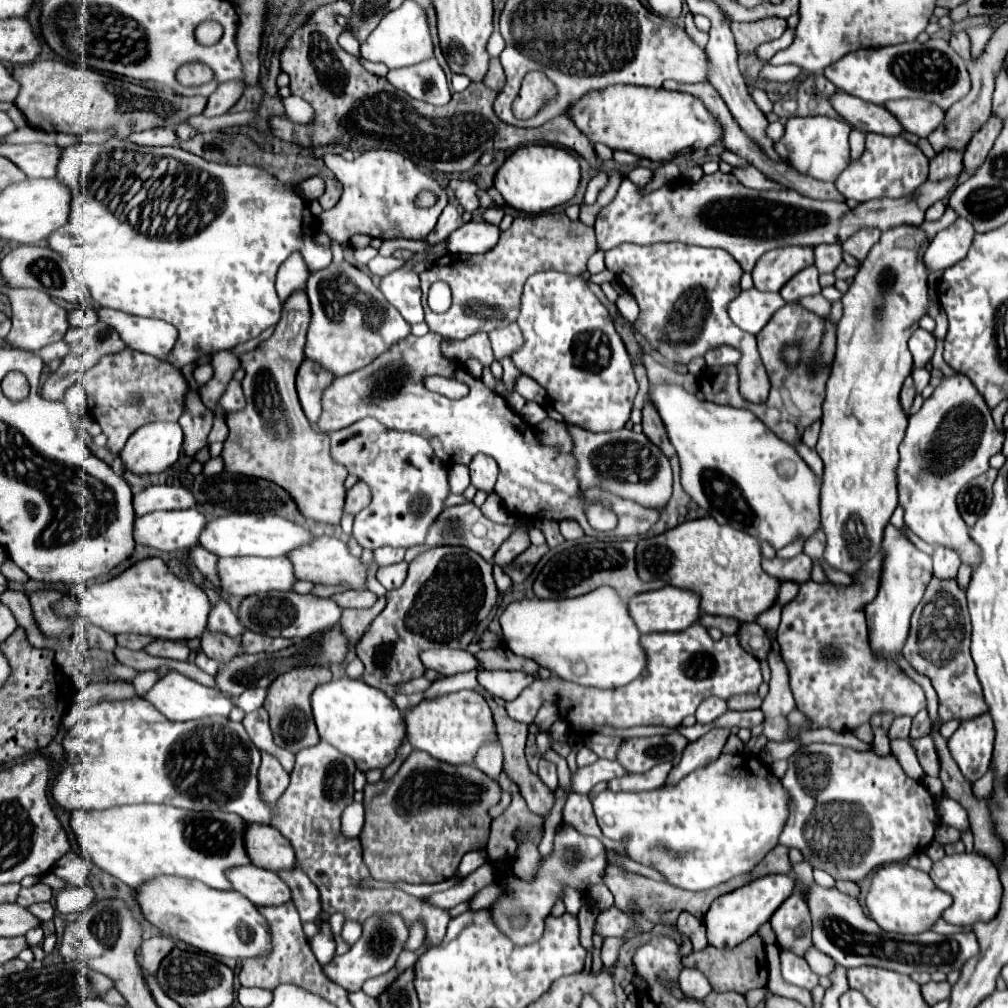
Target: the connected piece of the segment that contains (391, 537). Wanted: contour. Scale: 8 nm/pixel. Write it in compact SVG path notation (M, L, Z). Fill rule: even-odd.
M368 417L368 419L356 421L350 427L330 433L330 453L336 463L344 465L350 475L356 475L372 491L370 505L354 517L352 537L358 541L358 545L366 549L378 549L382 545L408 549L424 541L428 525L432 523L432 517L438 517L440 509L444 507L444 499L448 497L448 471L440 463L440 459L436 459L434 449L428 439L416 433L402 433L402 431L386 429L380 421Z

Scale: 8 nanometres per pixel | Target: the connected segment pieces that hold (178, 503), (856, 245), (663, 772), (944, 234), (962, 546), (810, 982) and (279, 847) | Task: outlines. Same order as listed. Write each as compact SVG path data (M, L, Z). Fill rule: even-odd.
M152 485L142 493L134 495L134 513L142 517L152 511L168 511L168 509L188 509L196 507L194 495L186 487L176 485Z
M860 229L860 231L856 231L852 237L848 237L848 239L842 243L842 247L844 247L844 251L848 251L852 257L856 257L858 261L862 261L862 259L868 255L868 251L878 243L880 235L882 235L880 229Z
M664 763L640 775L624 775L620 779L612 779L608 783L608 789L612 791L652 791L664 785L670 769L672 769L672 763Z
M958 217L948 229L940 231L928 245L928 249L924 253L926 269L930 273L942 271L942 269L962 261L968 253L972 237L974 237L972 225L968 225L968 221L960 221L960 217Z
M958 373L954 377L944 377L944 381L936 387L932 397L924 401L922 409L908 417L906 437L900 443L900 461L898 461L896 477L898 477L898 501L904 507L906 527L932 545L944 545L956 549L962 561L968 563L970 567L976 567L976 547L972 545L968 527L958 513L956 495L966 483L970 483L974 477L990 469L988 459L1002 449L1002 441L1004 435L994 427L986 401L980 397L972 381L968 381L968 377Z
M782 951L780 961L782 961L782 977L786 983L804 987L808 991L812 991L818 985L820 977L808 967L808 963L802 957L796 957L790 951Z
M252 825L248 827L248 855L256 867L268 871L290 871L298 867L296 855L288 839L270 825Z

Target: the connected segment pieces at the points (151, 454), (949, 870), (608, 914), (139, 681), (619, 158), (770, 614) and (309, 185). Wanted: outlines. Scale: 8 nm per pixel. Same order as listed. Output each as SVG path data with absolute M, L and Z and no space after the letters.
M148 423L140 427L136 433L132 433L120 457L126 463L126 467L134 473L160 473L178 461L182 441L184 433L178 423Z
M960 853L960 855L946 855L944 859L936 861L930 869L930 879L936 887L950 893L954 903L942 913L942 919L952 925L968 925L972 927L978 921L990 921L996 917L1002 899L1002 883L998 869L978 853Z
M612 905L598 913L594 933L600 935L602 939L618 937L620 933L624 933L624 925L628 925L628 917L624 917L624 913L616 905Z
M144 671L144 673L138 673L138 675L134 677L134 681L132 681L132 685L134 685L134 689L136 689L136 695L142 697L156 681L158 681L156 671Z
M614 151L614 161L616 163L624 163L624 165L638 165L638 161L640 161L640 157L638 155L634 155L634 153L630 153L630 151Z
M766 611L766 613L762 613L760 615L760 625L766 629L766 631L770 631L770 629L776 629L778 627L778 621L780 621L780 617L774 613L774 611Z
M310 177L296 187L296 193L300 193L300 197L304 197L306 201L314 201L324 193L324 179L322 177Z

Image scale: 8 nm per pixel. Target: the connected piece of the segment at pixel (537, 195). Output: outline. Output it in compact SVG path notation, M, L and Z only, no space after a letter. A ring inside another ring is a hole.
M524 145L516 149L498 169L494 187L506 203L524 213L544 213L568 203L580 187L580 163L564 147L556 145Z

